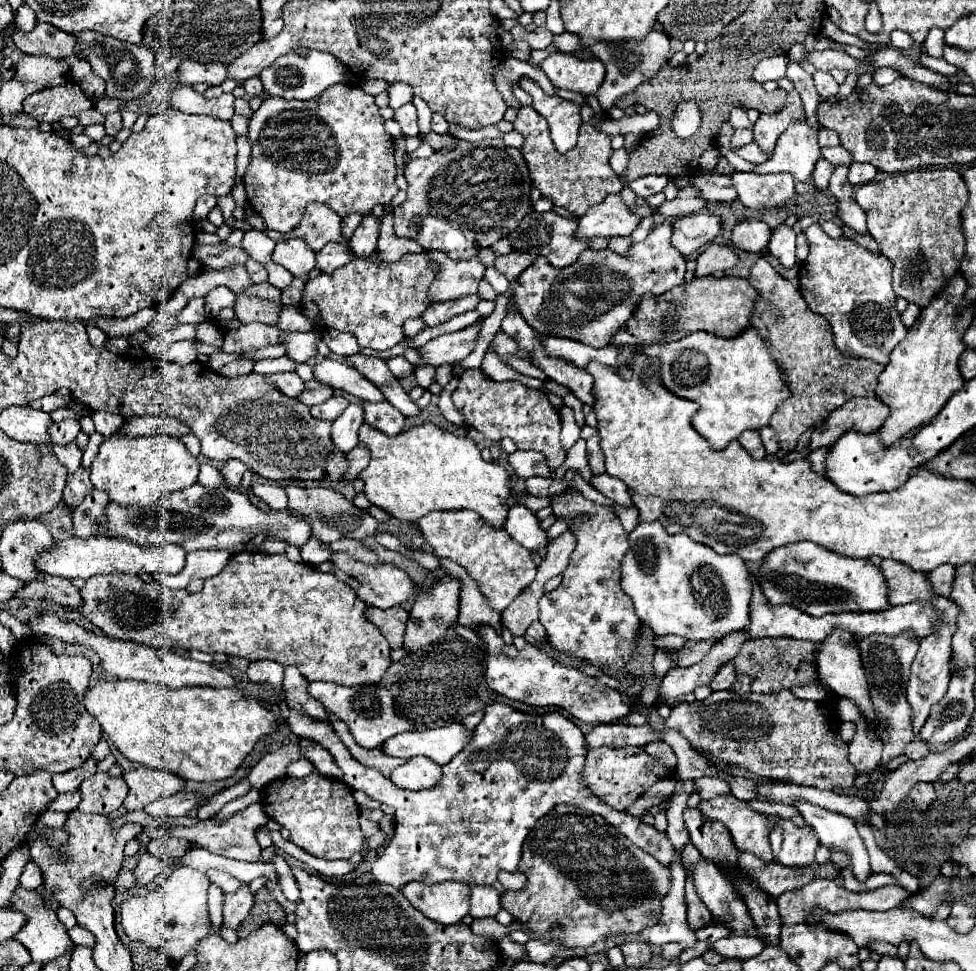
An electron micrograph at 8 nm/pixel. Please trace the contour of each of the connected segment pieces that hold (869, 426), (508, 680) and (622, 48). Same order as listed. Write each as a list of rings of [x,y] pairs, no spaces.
[[[877,396],[849,398],[849,402],[845,402],[837,410],[833,410],[831,416],[825,420],[825,424],[823,424],[825,432],[815,434],[815,430],[813,430],[811,450],[835,444],[841,434],[845,434],[847,430],[853,430],[853,428],[869,434],[869,430],[881,428],[883,422],[887,420],[887,416],[889,416],[889,406],[883,404]]]
[[[483,626],[479,634],[487,646],[487,684],[491,690],[511,700],[527,702],[533,706],[563,708],[571,716],[589,724],[607,724],[615,718],[623,718],[629,714],[631,708],[623,702],[623,696],[607,686],[603,686],[601,692],[601,686],[595,676],[587,676],[581,670],[559,666],[531,644],[527,644],[523,650],[517,650],[515,646],[505,646],[503,638],[489,626]]]
[[[651,30],[643,40],[623,40],[623,42],[599,40],[591,46],[583,46],[579,36],[575,36],[571,32],[565,32],[565,34],[559,34],[559,38],[553,36],[553,44],[561,52],[577,52],[577,50],[589,52],[591,56],[595,56],[597,60],[601,60],[605,64],[607,76],[605,76],[601,88],[597,90],[597,98],[599,98],[599,104],[601,104],[603,110],[611,110],[611,104],[617,98],[637,90],[643,82],[651,80],[669,60],[669,36],[661,30]]]

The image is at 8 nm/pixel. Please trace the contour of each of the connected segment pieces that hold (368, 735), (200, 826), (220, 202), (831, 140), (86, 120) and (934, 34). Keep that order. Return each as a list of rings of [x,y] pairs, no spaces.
[[[307,682],[307,694],[321,702],[331,714],[347,724],[349,732],[355,736],[357,744],[363,748],[379,748],[387,738],[413,730],[413,724],[397,716],[393,710],[393,698],[383,686],[337,686],[331,682]]]
[[[251,804],[241,812],[235,812],[231,818],[223,820],[223,822],[213,822],[213,820],[201,820],[195,826],[165,826],[163,830],[169,832],[171,836],[177,838],[185,838],[201,848],[211,850],[213,854],[225,856],[225,858],[235,858],[235,860],[243,860],[243,862],[259,862],[261,860],[261,848],[257,844],[257,830],[261,826],[265,826],[269,822],[269,818],[265,816],[261,804]]]
[[[227,194],[223,198],[217,198],[217,206],[221,208],[221,212],[225,216],[225,222],[229,224],[229,216],[233,216],[233,210],[235,210],[235,202],[233,202],[231,194]]]
[[[821,128],[819,130],[819,146],[827,148],[827,146],[839,146],[839,136],[833,132],[833,130],[827,130],[827,128]]]
[[[95,108],[87,110],[87,114],[79,114],[77,118],[79,118],[79,122],[81,122],[83,126],[87,126],[87,124],[103,124],[103,122],[105,122],[105,116],[99,114]]]
[[[933,28],[925,40],[925,52],[933,58],[941,58],[943,54],[943,48],[945,48],[945,42],[943,42],[943,30],[937,30]]]

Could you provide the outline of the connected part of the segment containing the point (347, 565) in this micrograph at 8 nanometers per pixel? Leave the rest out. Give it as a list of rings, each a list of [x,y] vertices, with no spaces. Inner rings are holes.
[[[335,554],[335,558],[331,558],[333,562],[333,574],[345,582],[347,586],[351,586],[355,590],[355,594],[367,602],[369,606],[377,606],[377,608],[393,608],[393,606],[401,606],[403,602],[407,602],[413,592],[415,592],[415,584],[411,580],[411,576],[403,570],[399,570],[393,564],[375,564],[375,566],[367,566],[363,562],[355,562],[355,558],[347,558],[347,554]]]

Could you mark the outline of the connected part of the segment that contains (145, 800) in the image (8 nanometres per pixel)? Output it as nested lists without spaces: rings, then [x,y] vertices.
[[[137,766],[135,770],[123,774],[123,780],[129,786],[129,796],[123,802],[127,810],[143,810],[157,798],[173,796],[183,790],[183,780],[179,776],[143,766]]]

